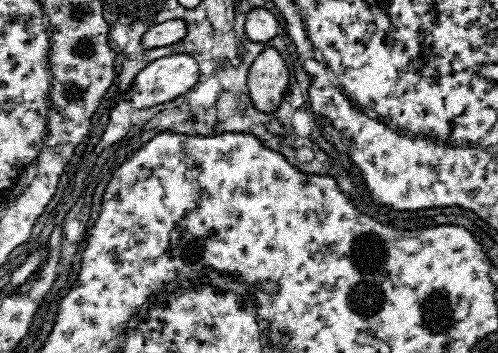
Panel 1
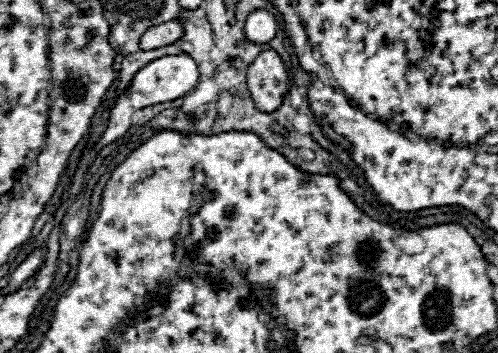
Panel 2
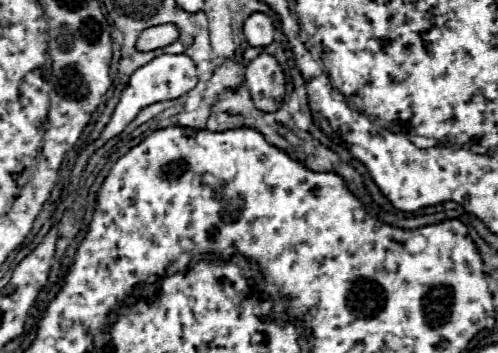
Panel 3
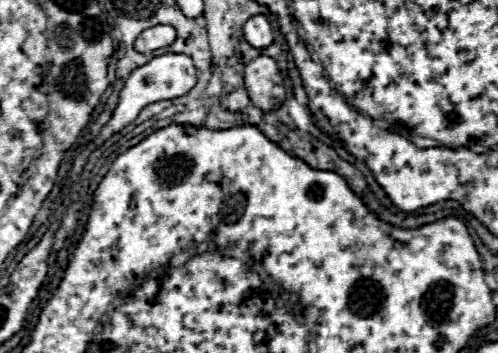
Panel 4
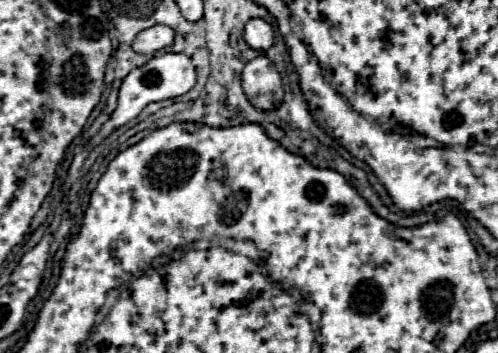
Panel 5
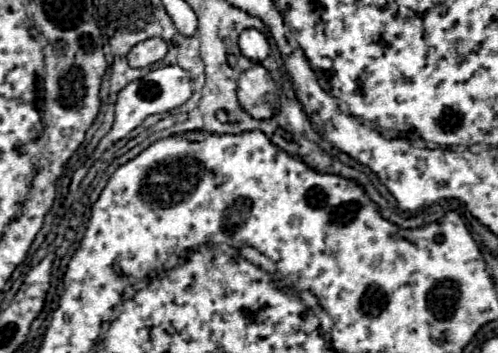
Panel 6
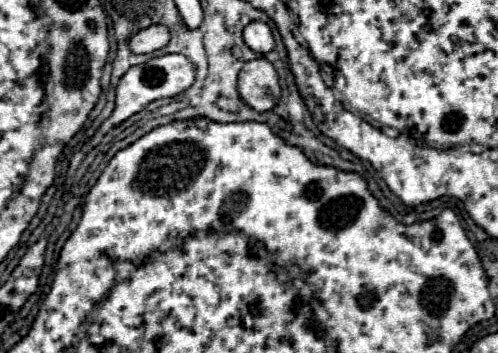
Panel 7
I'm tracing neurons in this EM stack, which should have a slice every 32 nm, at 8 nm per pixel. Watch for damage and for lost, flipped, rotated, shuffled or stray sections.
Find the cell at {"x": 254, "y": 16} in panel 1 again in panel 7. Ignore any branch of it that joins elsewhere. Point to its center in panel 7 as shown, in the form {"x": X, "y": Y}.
{"x": 257, "y": 35}

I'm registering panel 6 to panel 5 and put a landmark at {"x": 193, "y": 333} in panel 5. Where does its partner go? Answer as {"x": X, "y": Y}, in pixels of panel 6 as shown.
{"x": 201, "y": 344}

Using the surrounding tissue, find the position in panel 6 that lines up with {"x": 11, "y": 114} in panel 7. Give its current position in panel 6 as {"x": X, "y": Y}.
{"x": 10, "y": 133}

